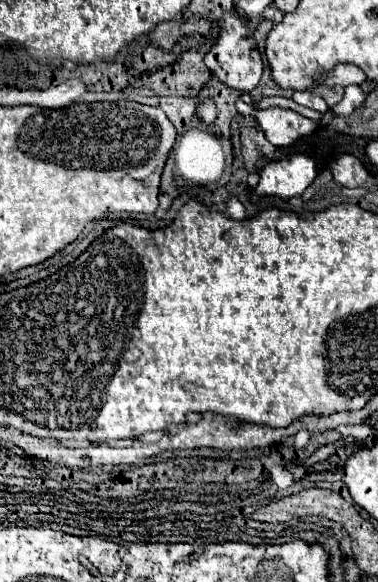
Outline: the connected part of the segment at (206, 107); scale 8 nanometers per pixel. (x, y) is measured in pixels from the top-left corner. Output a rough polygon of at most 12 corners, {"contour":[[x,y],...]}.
{"contour":[[204,101],[198,107],[200,119],[206,123],[216,121],[216,107],[212,101]]}

